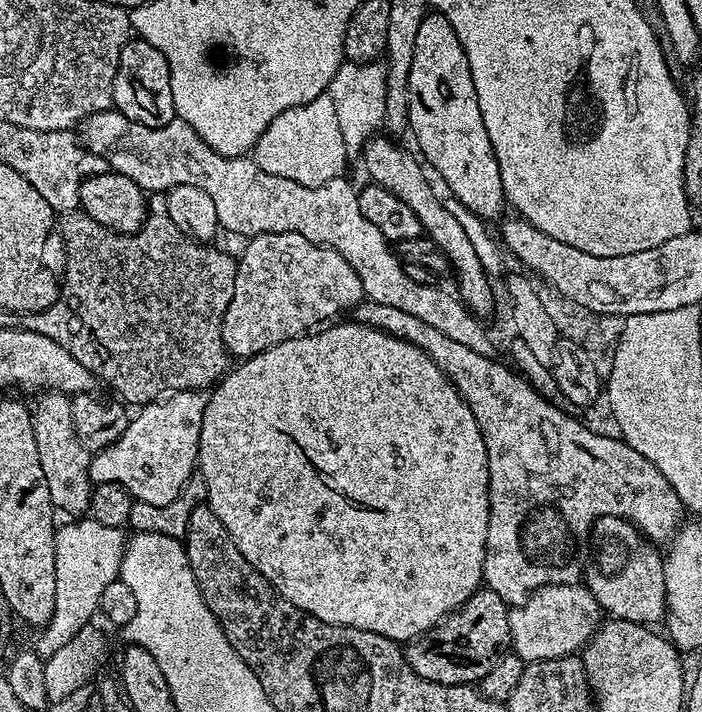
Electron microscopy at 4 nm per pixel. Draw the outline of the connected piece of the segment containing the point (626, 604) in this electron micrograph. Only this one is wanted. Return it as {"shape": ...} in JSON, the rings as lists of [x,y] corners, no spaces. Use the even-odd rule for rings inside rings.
{"shape":[[[601,516],[590,535],[596,539],[596,553],[583,580],[588,593],[609,617],[645,626],[656,626],[659,620],[661,623],[668,611],[661,553],[652,549],[655,547],[646,542],[635,524],[617,516]]]}

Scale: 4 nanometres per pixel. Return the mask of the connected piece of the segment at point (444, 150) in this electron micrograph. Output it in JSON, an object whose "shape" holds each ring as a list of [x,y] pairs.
{"shape":[[[439,14],[425,15],[422,26],[418,26],[414,62],[410,62],[408,126],[427,167],[444,179],[453,198],[466,211],[484,220],[499,221],[505,215],[502,174],[498,170],[490,134],[486,134],[482,122],[482,110],[478,110],[470,62],[466,62],[466,50],[462,50],[454,26]]]}

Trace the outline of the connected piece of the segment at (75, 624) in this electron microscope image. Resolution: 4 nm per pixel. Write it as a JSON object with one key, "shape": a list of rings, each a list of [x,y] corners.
{"shape":[[[76,518],[73,524],[60,524],[56,530],[54,546],[54,608],[48,617],[35,651],[47,658],[58,646],[66,646],[78,630],[89,627],[92,615],[97,615],[104,587],[120,575],[120,563],[124,557],[125,533],[119,528],[102,526],[91,518]]]}

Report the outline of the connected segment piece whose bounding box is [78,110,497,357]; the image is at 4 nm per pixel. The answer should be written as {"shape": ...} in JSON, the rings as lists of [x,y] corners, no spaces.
{"shape":[[[109,110],[87,116],[78,128],[78,139],[84,147],[94,154],[106,158],[109,169],[122,174],[144,189],[148,194],[163,194],[174,186],[198,186],[214,198],[214,207],[218,210],[218,222],[223,231],[233,232],[236,236],[251,238],[267,232],[293,232],[302,234],[302,238],[310,238],[310,242],[321,244],[323,248],[333,248],[354,266],[354,274],[362,281],[365,297],[374,302],[382,302],[382,306],[394,306],[397,310],[411,314],[428,325],[434,326],[441,334],[454,338],[454,342],[462,342],[462,346],[470,346],[483,356],[495,357],[496,348],[484,329],[484,322],[465,307],[463,300],[457,298],[451,291],[440,288],[436,284],[424,285],[409,278],[404,269],[404,261],[396,255],[393,245],[384,237],[382,230],[370,223],[362,215],[358,206],[358,192],[348,178],[331,180],[317,188],[302,186],[298,182],[290,182],[290,178],[274,178],[274,174],[266,174],[256,165],[255,159],[248,156],[223,156],[218,154],[182,119],[171,120],[166,126],[142,126],[142,122],[134,122],[120,112]]]}

